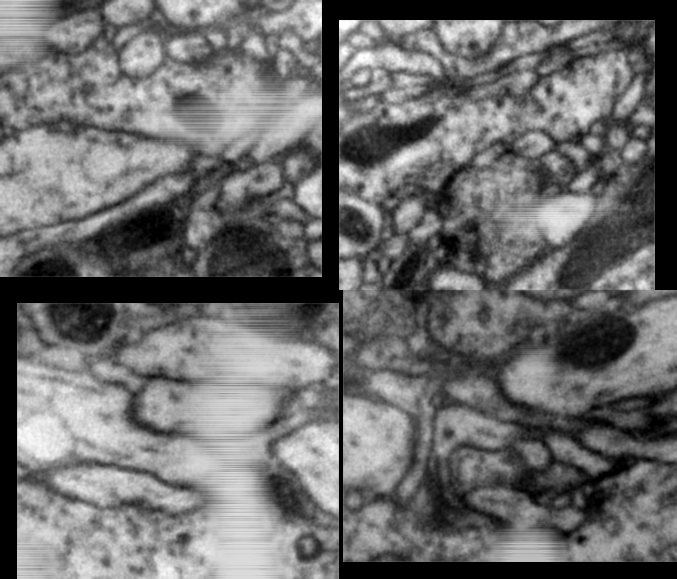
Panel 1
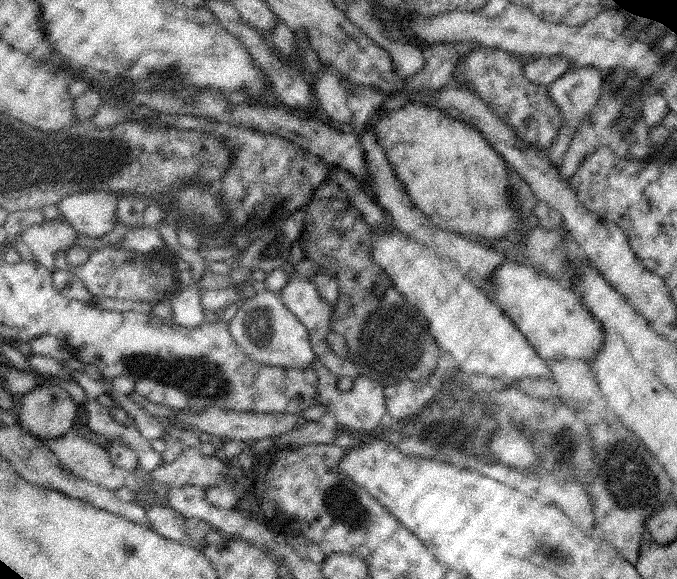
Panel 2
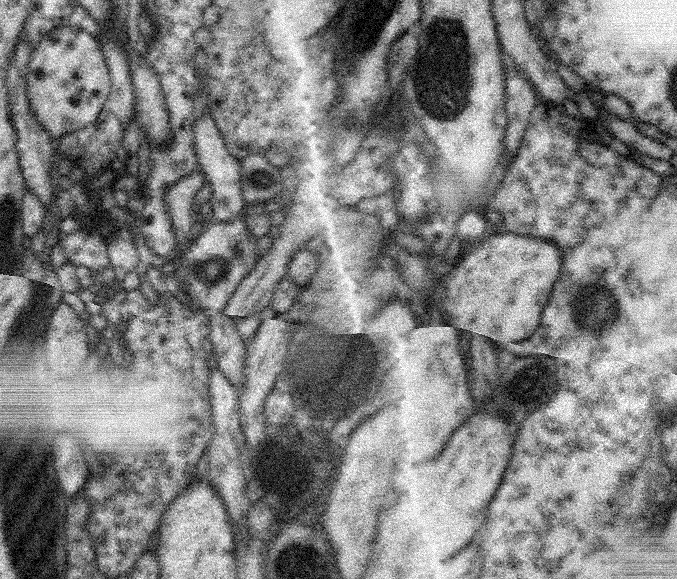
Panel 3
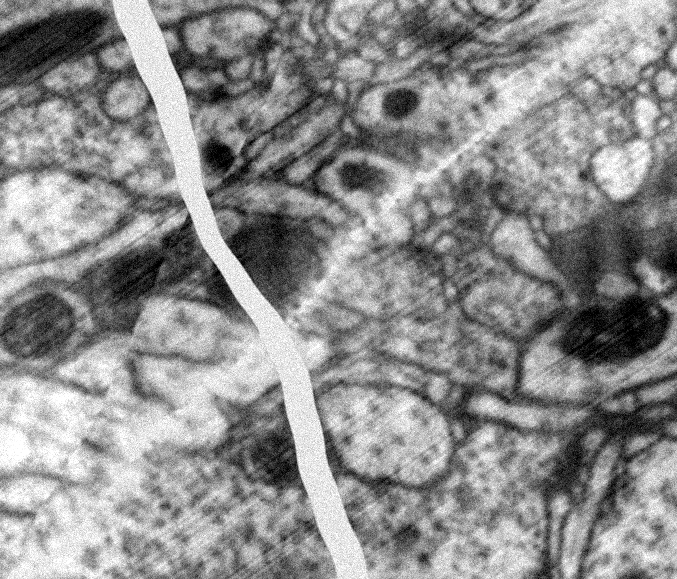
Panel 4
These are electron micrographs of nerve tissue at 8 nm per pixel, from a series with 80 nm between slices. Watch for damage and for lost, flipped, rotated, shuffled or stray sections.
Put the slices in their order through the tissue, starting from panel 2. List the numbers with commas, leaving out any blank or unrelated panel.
2, 1, 4, 3

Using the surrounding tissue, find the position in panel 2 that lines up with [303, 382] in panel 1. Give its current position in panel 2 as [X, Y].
[428, 259]

